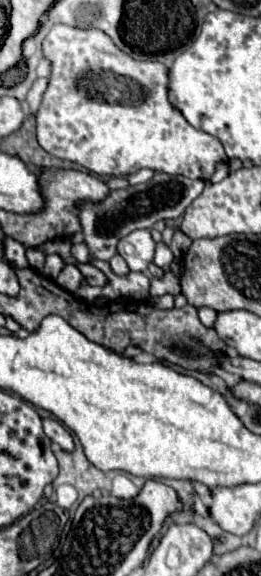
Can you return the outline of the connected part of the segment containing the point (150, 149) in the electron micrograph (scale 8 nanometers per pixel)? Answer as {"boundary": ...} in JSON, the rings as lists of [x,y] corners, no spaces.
{"boundary":[[[56,24],[42,44],[44,56],[52,62],[48,90],[36,112],[38,144],[52,156],[76,162],[98,176],[130,176],[142,168],[166,174],[182,174],[208,182],[226,152],[218,138],[192,128],[186,118],[168,102],[168,68],[160,62],[130,58],[114,46],[112,38],[94,28],[72,28]]]}

